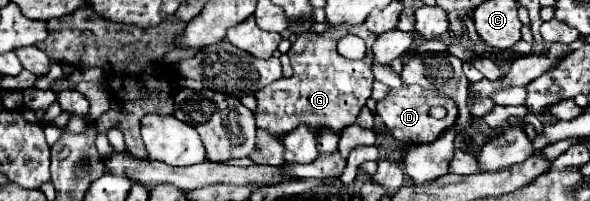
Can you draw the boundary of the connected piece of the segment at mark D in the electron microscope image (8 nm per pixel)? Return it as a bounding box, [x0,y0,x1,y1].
[376,86,458,142]

